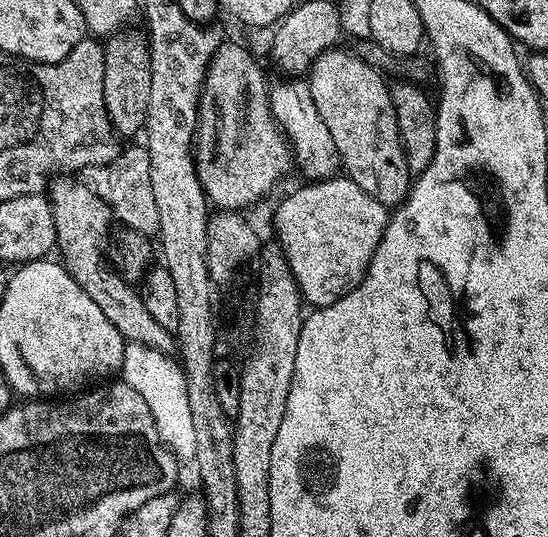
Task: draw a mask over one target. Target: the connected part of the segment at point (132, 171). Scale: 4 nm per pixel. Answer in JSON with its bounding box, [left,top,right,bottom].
[78,145,159,236]

